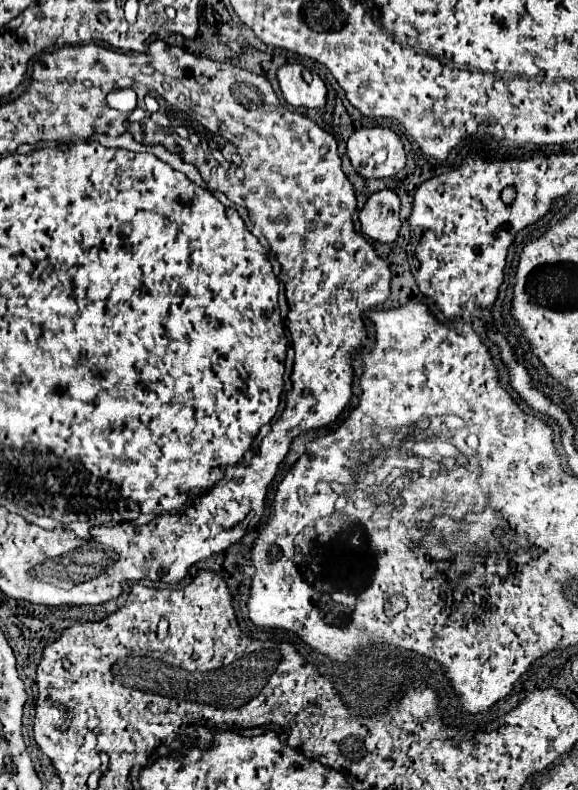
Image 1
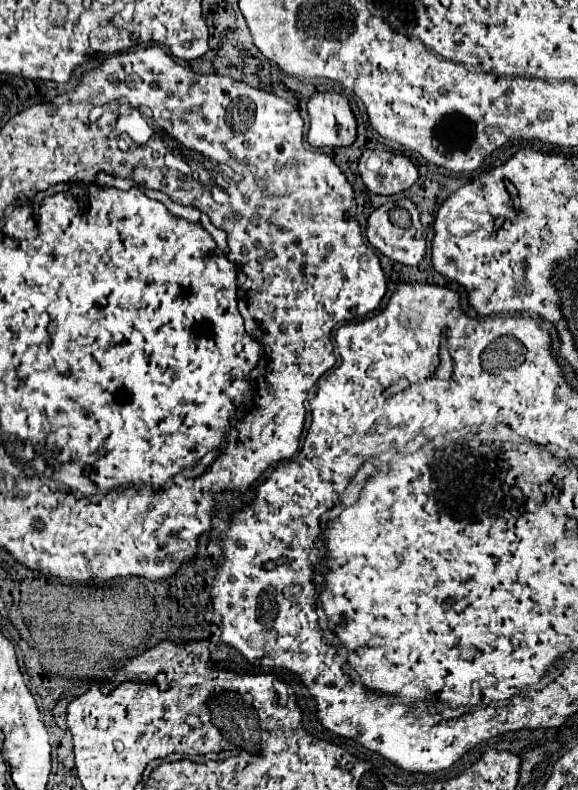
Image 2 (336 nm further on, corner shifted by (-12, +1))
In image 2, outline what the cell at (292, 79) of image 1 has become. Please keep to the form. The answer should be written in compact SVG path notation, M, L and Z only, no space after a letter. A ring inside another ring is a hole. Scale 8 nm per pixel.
M317 93L309 101L309 135L313 147L349 147L357 139L357 121L347 97L339 93Z

